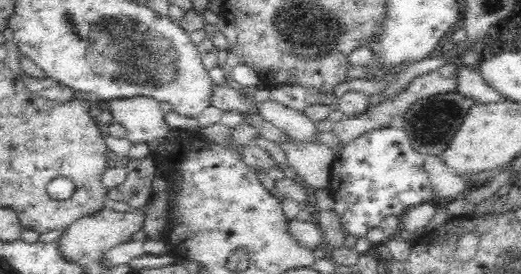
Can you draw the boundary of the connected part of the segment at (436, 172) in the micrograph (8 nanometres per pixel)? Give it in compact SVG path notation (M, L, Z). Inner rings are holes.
M423 155L423 169L430 179L436 198L453 199L459 196L459 192L466 193L471 187L469 182L461 180L455 173L447 169L438 155Z

